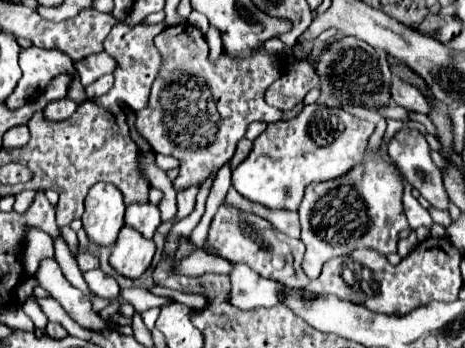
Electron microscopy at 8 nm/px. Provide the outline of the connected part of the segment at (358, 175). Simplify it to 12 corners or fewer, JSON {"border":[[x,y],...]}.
{"border":[[379,146],[339,180],[307,186],[303,270],[409,228],[403,184]]}

